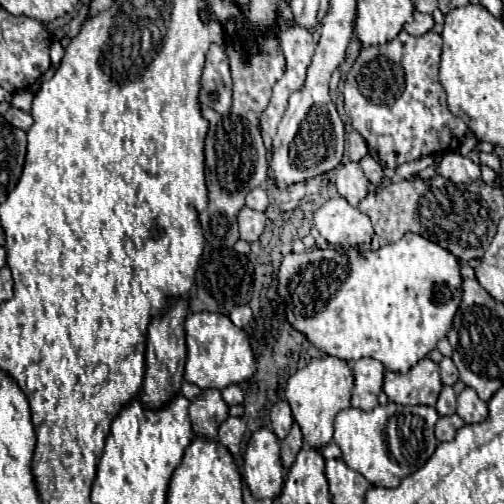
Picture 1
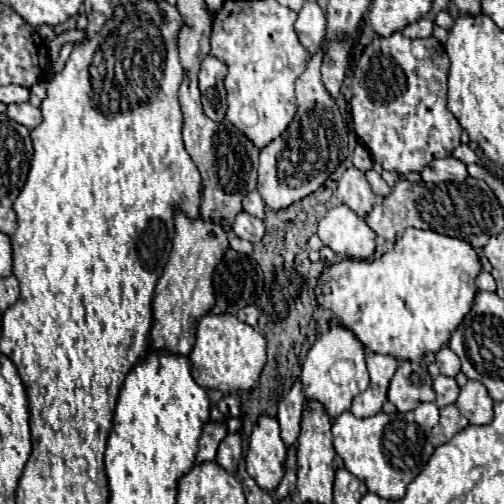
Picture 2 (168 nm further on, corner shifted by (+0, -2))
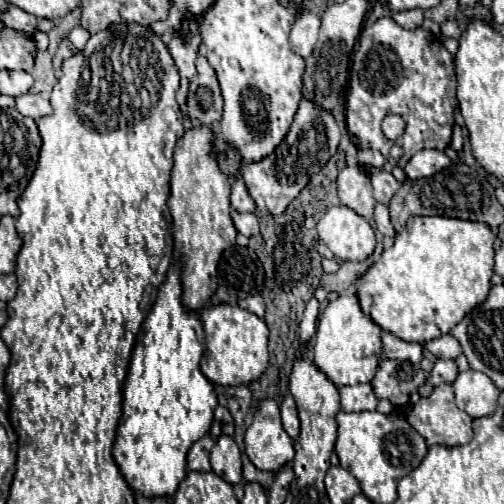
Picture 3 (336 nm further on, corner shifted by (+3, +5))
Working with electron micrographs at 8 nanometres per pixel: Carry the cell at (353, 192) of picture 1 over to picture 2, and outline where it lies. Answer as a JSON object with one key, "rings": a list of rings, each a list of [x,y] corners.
{"rings":[[[350,167],[344,171],[344,175],[338,181],[336,193],[338,193],[338,199],[360,217],[364,217],[376,203],[376,197],[372,193],[364,173],[356,167]]]}

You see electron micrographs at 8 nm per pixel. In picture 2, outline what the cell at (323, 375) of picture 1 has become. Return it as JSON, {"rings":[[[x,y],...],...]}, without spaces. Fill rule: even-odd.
{"rings":[[[330,323],[328,333],[324,333],[308,351],[306,361],[302,365],[302,373],[300,373],[300,383],[302,383],[302,391],[306,395],[308,401],[320,401],[326,409],[326,413],[330,417],[338,417],[342,411],[350,409],[350,403],[354,399],[354,395],[362,393],[368,387],[368,371],[366,371],[366,363],[364,363],[364,347],[358,343],[358,339],[354,339],[354,335],[350,335],[350,331],[346,331],[344,327],[338,327],[336,323]],[[338,361],[350,361],[354,365],[354,375],[344,375],[332,379],[330,377],[330,369],[332,365],[336,365]]]}

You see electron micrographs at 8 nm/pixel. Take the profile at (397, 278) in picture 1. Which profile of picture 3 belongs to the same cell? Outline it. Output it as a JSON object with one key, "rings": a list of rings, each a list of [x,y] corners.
{"rings":[[[413,216],[405,230],[395,236],[391,248],[387,248],[379,262],[375,262],[361,278],[357,286],[357,296],[363,312],[371,316],[385,332],[391,332],[407,342],[425,344],[427,340],[439,338],[455,324],[463,320],[477,304],[485,302],[491,290],[493,276],[493,244],[497,234],[489,224],[447,218],[447,216]]]}

